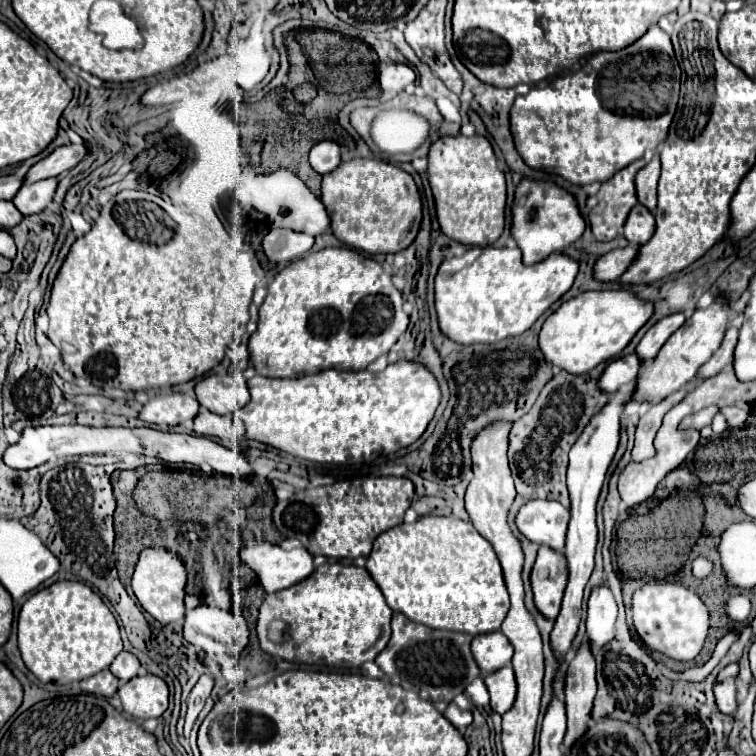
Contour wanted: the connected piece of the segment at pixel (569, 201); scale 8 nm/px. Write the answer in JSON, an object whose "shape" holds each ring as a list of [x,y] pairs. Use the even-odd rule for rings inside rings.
{"shape":[[[522,179],[520,185],[516,187],[516,195],[514,195],[510,213],[512,213],[510,235],[516,239],[522,251],[524,265],[534,265],[538,261],[544,261],[544,257],[552,253],[560,253],[566,245],[580,239],[586,227],[576,207],[576,199],[568,191],[560,189],[556,183]]]}

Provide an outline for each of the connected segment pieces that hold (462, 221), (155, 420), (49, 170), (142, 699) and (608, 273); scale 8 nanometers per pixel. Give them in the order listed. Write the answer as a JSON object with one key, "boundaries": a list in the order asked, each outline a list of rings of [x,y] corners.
{"boundaries":[[[[454,135],[438,137],[428,151],[428,181],[436,203],[436,219],[440,231],[450,239],[464,245],[490,245],[494,243],[504,229],[504,205],[506,205],[506,181],[504,173],[498,169],[498,161],[490,141],[484,135]]],[[[168,393],[168,395],[158,395],[150,399],[142,407],[138,419],[158,427],[174,427],[176,423],[194,419],[196,413],[198,413],[198,401],[194,397],[184,393]]],[[[84,143],[78,145],[64,145],[54,149],[48,157],[40,159],[38,163],[34,163],[28,173],[24,175],[24,183],[36,183],[40,179],[50,179],[50,177],[58,177],[64,175],[66,171],[70,171],[78,161],[82,161],[86,155],[86,147]]],[[[156,675],[134,677],[118,689],[124,711],[134,719],[162,717],[168,709],[168,685]]],[[[628,245],[624,249],[614,249],[602,257],[596,259],[594,263],[594,279],[598,281],[612,281],[618,279],[620,273],[632,263],[632,257],[636,253],[636,245]]]]}

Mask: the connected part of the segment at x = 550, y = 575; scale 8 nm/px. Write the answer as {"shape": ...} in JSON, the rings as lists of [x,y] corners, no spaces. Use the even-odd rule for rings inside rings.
{"shape":[[[540,547],[530,581],[536,609],[546,619],[554,621],[564,595],[564,581],[568,581],[568,567],[564,565],[564,557],[560,553],[552,553],[552,549]]]}

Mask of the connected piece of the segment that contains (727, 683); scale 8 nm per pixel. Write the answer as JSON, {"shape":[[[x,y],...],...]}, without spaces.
{"shape":[[[730,663],[724,667],[718,675],[714,693],[716,693],[716,703],[722,713],[734,713],[738,703],[736,703],[736,677],[738,677],[738,663]]]}

